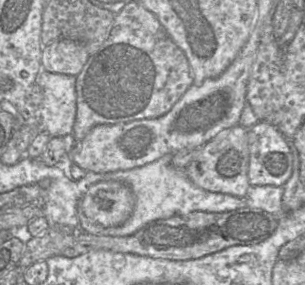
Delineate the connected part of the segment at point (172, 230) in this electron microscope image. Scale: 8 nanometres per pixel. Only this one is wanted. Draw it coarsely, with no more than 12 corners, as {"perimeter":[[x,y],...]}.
{"perimeter":[[245,206],[156,220],[126,237],[73,229],[74,258],[108,250],[174,261],[254,245],[280,217]]}

